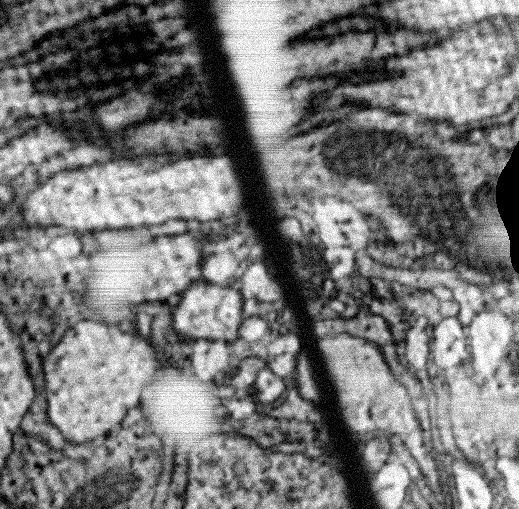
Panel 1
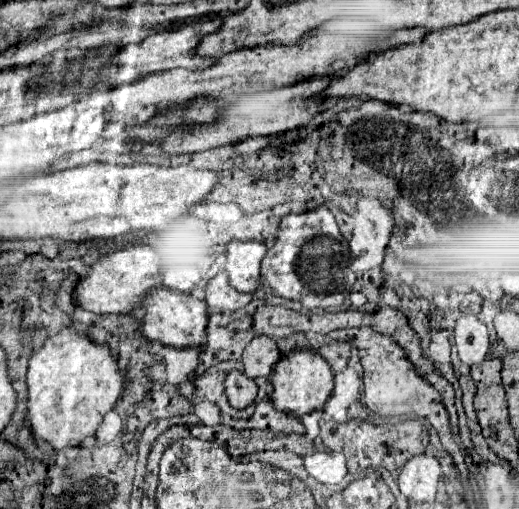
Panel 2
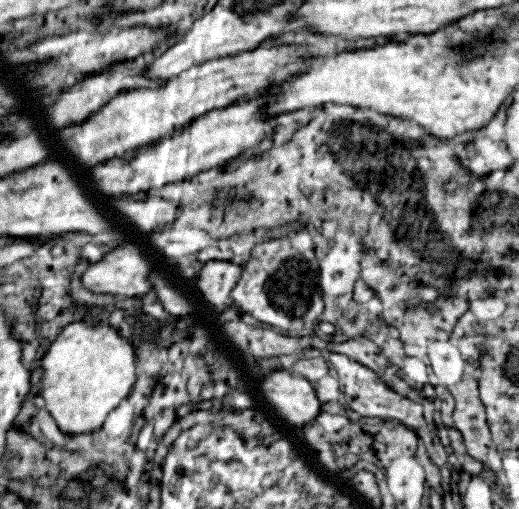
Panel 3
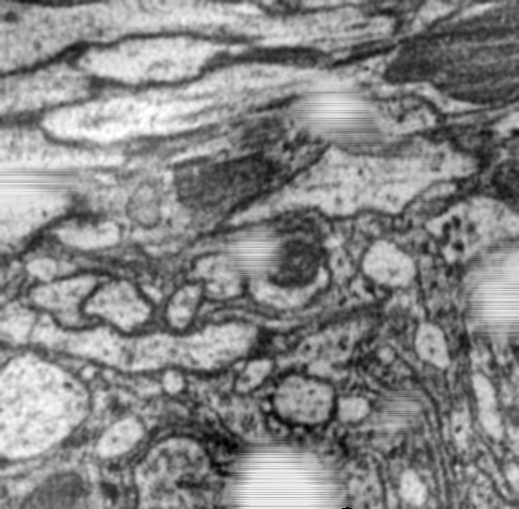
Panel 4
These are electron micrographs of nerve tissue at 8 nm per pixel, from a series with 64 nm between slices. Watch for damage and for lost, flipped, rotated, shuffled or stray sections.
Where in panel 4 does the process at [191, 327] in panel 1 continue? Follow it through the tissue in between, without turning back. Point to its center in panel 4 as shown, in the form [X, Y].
[119, 303]

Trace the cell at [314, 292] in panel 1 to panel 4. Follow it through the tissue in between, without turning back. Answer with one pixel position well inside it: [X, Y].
[286, 273]

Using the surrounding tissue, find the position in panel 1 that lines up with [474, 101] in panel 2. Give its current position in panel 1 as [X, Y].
[462, 105]

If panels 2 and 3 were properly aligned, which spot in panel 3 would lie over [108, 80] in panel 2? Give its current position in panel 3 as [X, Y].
[86, 108]

